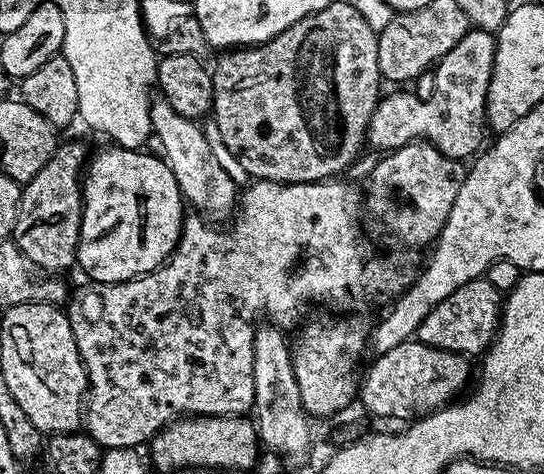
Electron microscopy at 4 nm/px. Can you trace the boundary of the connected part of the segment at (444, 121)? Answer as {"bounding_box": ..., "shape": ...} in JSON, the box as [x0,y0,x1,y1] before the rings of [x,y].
{"bounding_box":[366,28,495,162],"shape":[[[471,28],[464,39],[460,39],[460,43],[456,43],[456,47],[452,47],[452,51],[448,51],[448,55],[444,55],[433,70],[434,90],[426,101],[412,91],[387,92],[379,100],[366,128],[369,148],[389,151],[425,139],[444,155],[457,161],[465,162],[473,158],[483,148],[482,140],[488,134],[486,100],[495,55],[495,34],[489,29]]]}

